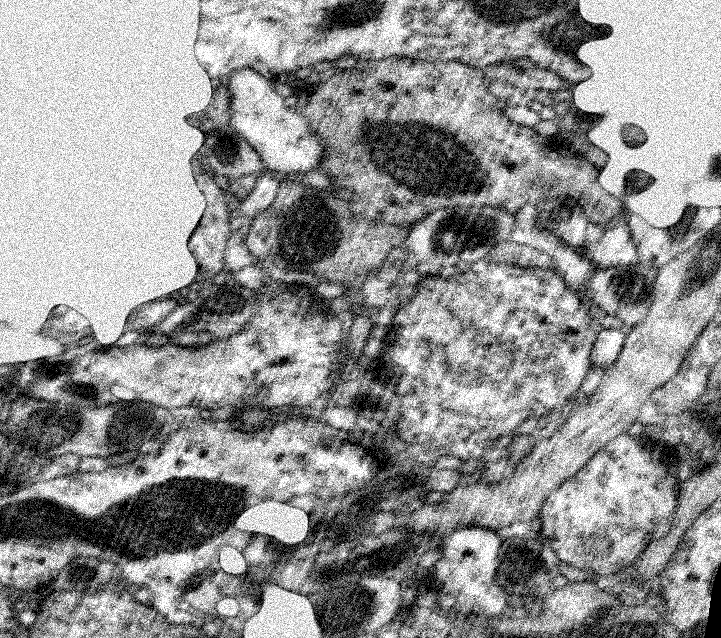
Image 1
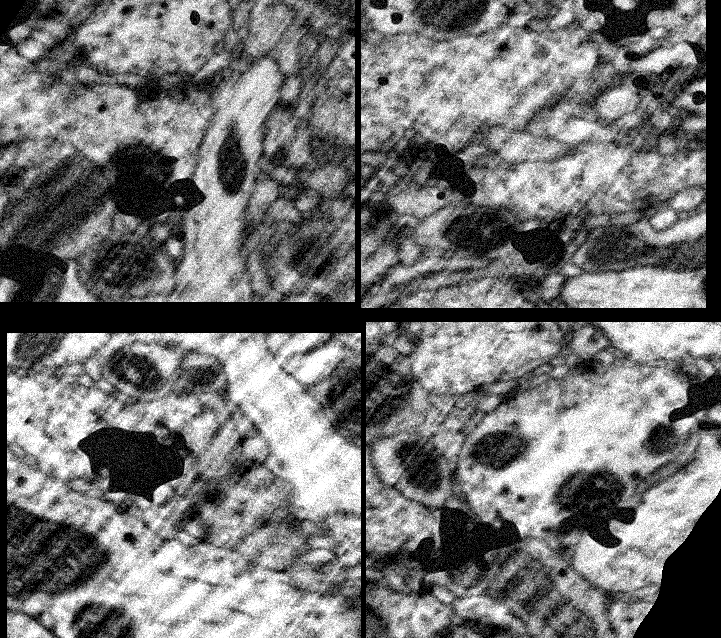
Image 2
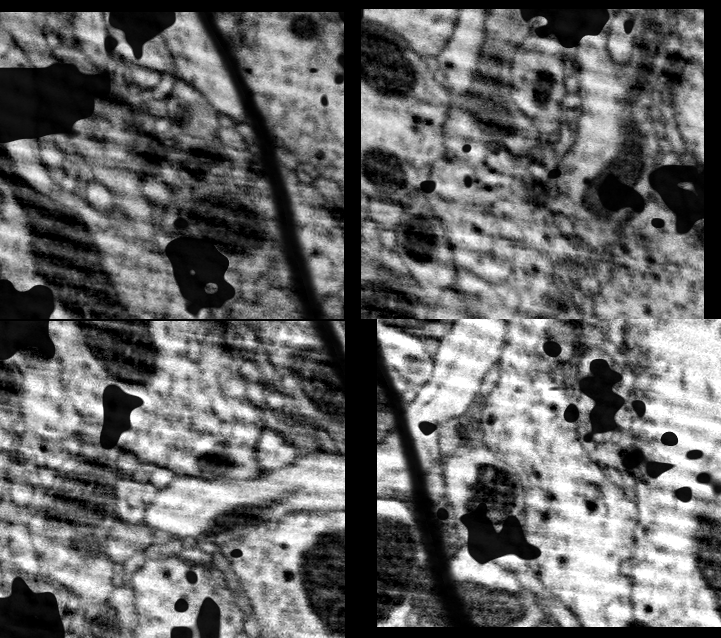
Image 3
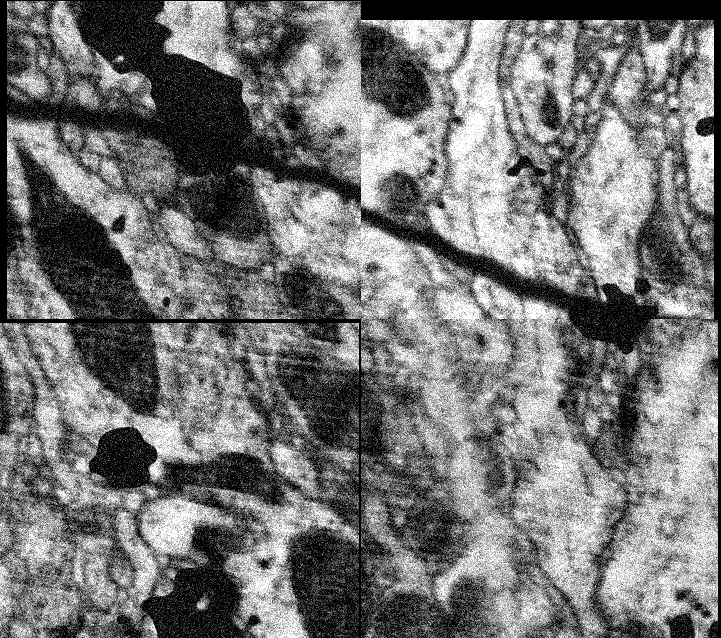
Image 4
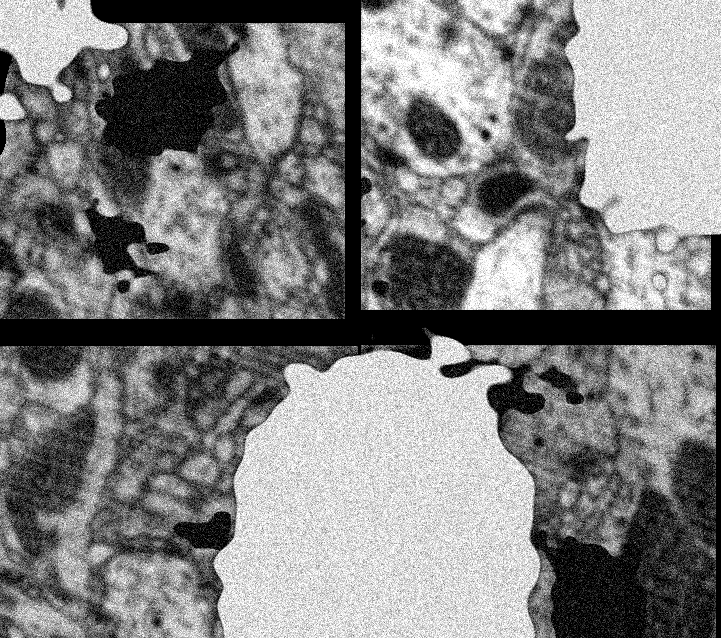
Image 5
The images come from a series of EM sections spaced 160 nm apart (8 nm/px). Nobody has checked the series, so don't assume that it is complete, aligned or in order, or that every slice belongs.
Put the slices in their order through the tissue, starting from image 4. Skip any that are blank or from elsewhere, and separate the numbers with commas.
4, 3, 2, 5, 1

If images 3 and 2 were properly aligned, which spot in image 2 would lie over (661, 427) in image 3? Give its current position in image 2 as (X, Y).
(129, 546)

